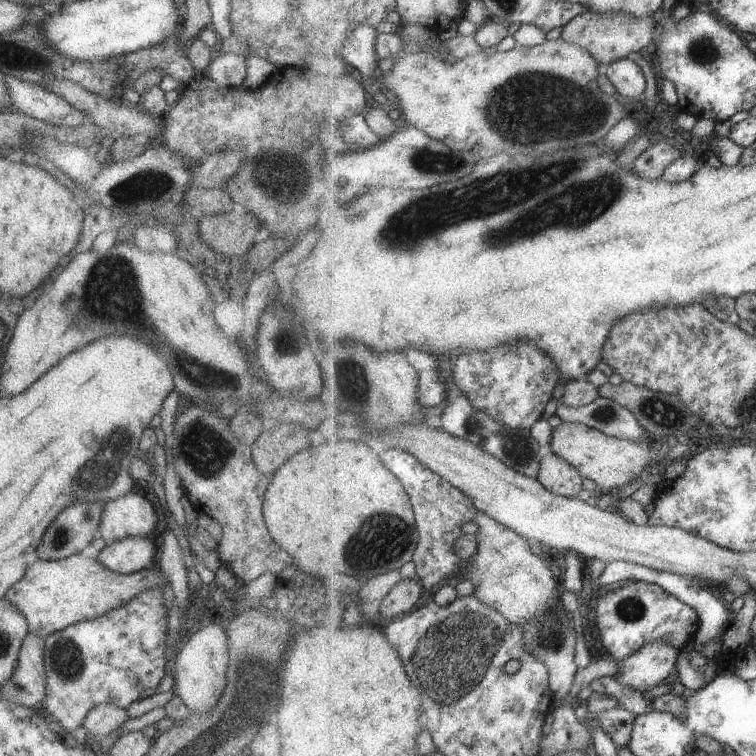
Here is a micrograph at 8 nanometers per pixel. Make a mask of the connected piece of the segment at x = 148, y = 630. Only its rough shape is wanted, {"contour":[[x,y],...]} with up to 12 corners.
{"contour":[[162,590],[44,637],[42,713],[92,706],[154,694]]}

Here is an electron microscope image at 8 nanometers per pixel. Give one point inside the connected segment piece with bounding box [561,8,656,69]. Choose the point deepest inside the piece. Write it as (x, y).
(608, 37)

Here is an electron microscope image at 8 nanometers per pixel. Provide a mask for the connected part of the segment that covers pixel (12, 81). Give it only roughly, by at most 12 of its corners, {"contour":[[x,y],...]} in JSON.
{"contour":[[3,80],[14,110],[58,127],[83,112],[41,85]]}

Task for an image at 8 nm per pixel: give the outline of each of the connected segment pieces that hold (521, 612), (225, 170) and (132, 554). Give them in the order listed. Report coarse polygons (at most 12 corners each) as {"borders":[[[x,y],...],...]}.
{"borders":[[[485,512],[467,573],[515,624],[561,592],[531,543]],[[239,150],[213,152],[195,166],[191,185],[222,189],[243,160]],[[148,535],[106,544],[94,559],[117,574],[147,569]]]}

